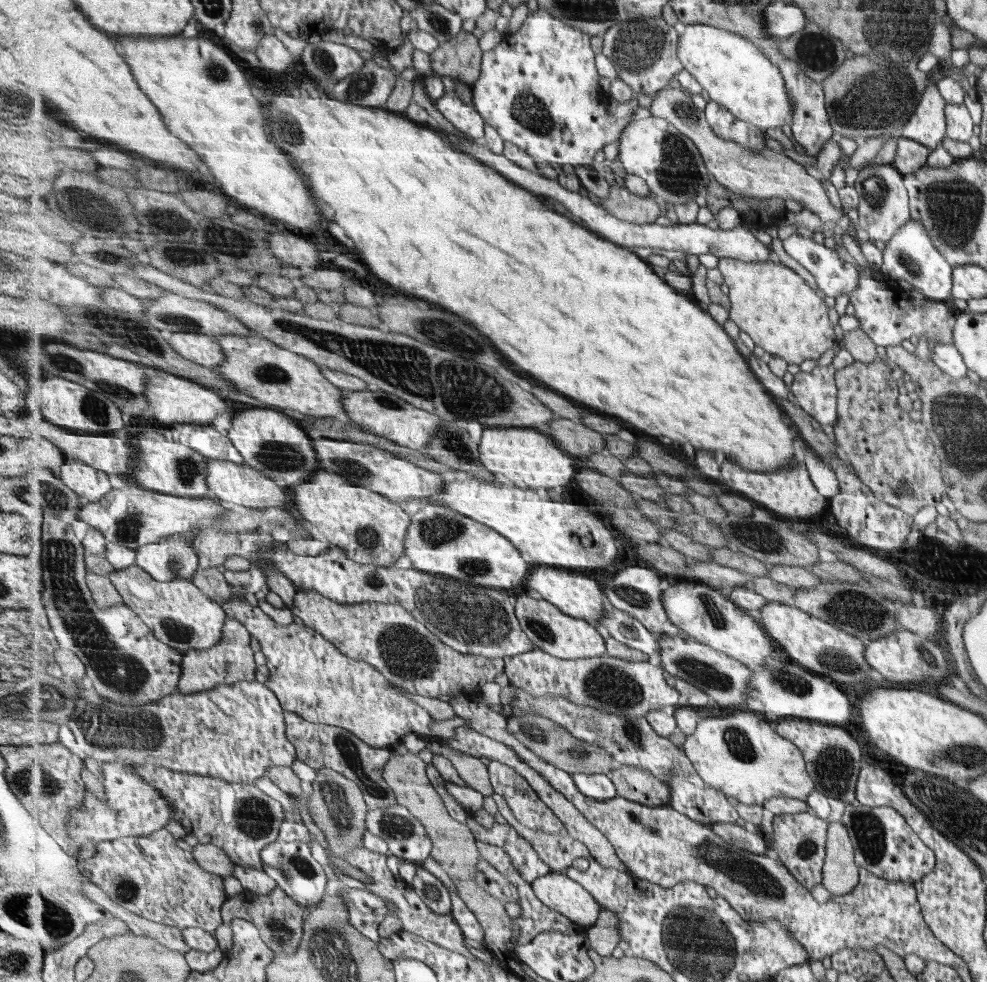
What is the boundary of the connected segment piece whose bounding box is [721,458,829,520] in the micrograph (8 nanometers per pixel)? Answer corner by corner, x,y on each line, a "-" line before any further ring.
794,458
790,467
764,473
741,468
736,462
723,462
721,465
723,484
727,485
731,493
739,494
751,499
759,507
774,512
778,518
784,520
803,520
819,514
823,508
829,507
829,499
819,492
813,482
806,463

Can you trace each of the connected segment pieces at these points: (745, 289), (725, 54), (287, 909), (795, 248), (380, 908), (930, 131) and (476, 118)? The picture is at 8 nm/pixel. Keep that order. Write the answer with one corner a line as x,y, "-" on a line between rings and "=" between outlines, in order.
736,258
720,259
718,268
729,288
730,319
767,355
773,354
788,364
799,365
805,360
821,358
836,346
835,328
829,320
825,299
795,270
780,261
745,262
=
706,24
680,26
678,55
687,69
707,91
709,99
725,106
739,121
749,122
763,132
769,128
791,126
795,107
787,93
787,80
782,70
754,43
740,34
=
275,887
268,895
243,892
225,899
221,906
221,920
223,924
216,930
215,935
220,942
220,948
226,952
234,947
232,921
245,919
255,923
259,927
262,939
276,952
276,954
288,954
291,956
298,952
299,945
304,937
305,910
294,898
291,898
281,887
=
799,234
791,235
783,242
785,245
785,250
795,258
795,260
800,263
804,268
806,268
816,280
818,288
826,295
836,298
842,294
849,294
850,298
853,298
851,294
860,287
860,272
855,268
855,263
848,262
844,259
835,249
827,248
823,244
818,244
813,242
811,238
805,238
805,236
799,236
=
343,887
342,897
350,910
351,922
366,937
379,942
379,928
385,918
389,918
386,902
373,891
=
927,86
915,114
899,131
901,138
923,143
928,151
937,149
946,137
945,107
936,86
=
449,93
435,102
435,106
459,132
478,142
483,141
487,123
474,105
469,106
457,94

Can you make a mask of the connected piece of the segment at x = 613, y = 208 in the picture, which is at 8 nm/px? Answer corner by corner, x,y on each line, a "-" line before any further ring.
615,183
609,196
600,202
612,215
637,225
655,223
661,214
660,200
649,194
639,196
631,192
626,185

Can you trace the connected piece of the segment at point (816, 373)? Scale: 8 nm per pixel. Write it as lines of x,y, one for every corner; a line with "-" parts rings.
833,365
815,367
809,373
801,372
795,375
791,386
797,404
827,428
833,426
839,418
837,372

